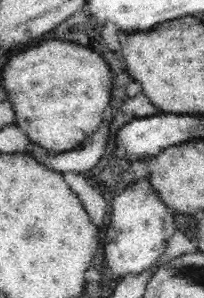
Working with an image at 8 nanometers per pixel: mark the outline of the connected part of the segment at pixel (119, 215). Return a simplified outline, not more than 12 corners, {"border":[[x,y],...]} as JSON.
{"border":[[147,178],[113,198],[112,278],[158,264],[174,214]]}

